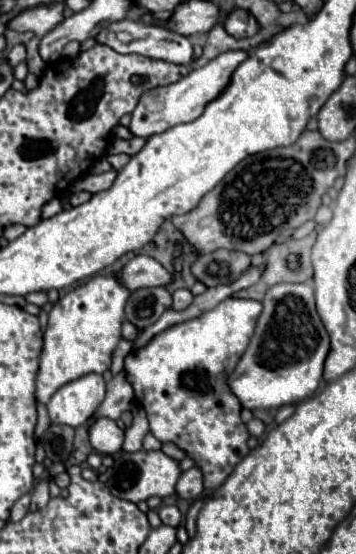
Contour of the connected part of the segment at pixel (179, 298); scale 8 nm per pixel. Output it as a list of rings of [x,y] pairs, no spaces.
[[[176,290],[172,296],[174,296],[174,304],[172,304],[174,310],[184,310],[184,308],[188,308],[188,306],[192,304],[192,298],[194,298],[190,290]]]

